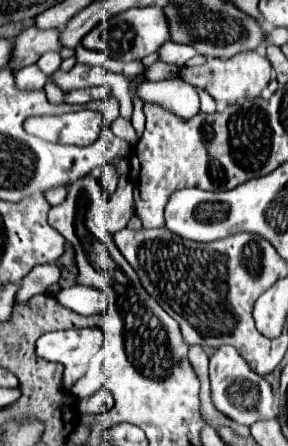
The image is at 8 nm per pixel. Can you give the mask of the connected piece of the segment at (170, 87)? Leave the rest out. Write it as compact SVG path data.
M171 79L171 81L145 81L137 95L145 103L159 103L181 117L193 117L199 111L199 95L197 89L185 81Z

